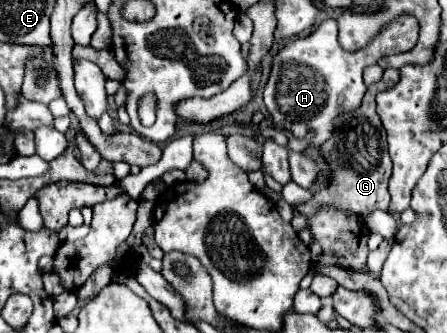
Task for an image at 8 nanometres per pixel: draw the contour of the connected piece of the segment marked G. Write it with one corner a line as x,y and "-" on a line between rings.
386,68
384,76
380,82
368,86
368,92
364,96
364,102
358,110
340,114
336,120
336,132
334,136
322,144
322,156
332,168
332,184
330,188
316,192
310,204
304,204
296,210
304,216
312,216
316,210
322,206
330,206
336,210
348,210
350,214
356,214
362,222
366,222
368,212
372,210
388,210
390,206
390,194
388,194
388,178
392,174
392,160
388,156
388,144
386,144
386,134
380,124
380,118
376,114
376,94
390,90
396,86
398,70

